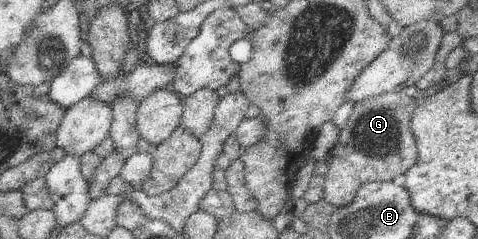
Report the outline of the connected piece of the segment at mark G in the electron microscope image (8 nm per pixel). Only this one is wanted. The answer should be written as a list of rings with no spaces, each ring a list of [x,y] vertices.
[[[399,91],[382,94],[353,106],[337,142],[327,155],[329,170],[323,177],[325,201],[337,209],[349,206],[363,185],[393,181],[415,164],[418,150],[410,122],[419,102]]]

